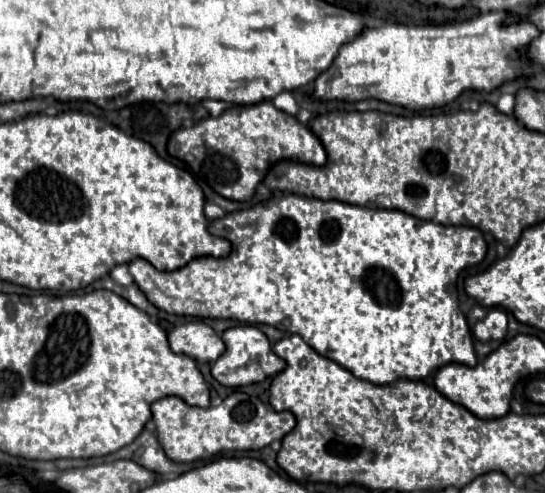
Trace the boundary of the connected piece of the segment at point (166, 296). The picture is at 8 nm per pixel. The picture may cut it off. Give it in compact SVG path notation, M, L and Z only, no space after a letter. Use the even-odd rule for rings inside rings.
M287 195L281 199L269 199L251 209L229 213L223 219L215 219L209 223L209 233L229 239L229 243L233 247L229 257L225 257L225 259L199 257L177 271L157 271L145 259L133 259L129 263L129 271L135 279L135 283L141 287L145 297L155 307L159 307L167 313L173 313L173 315L189 315L189 317L201 317L201 319L237 319L241 323L263 323L263 325L273 325L287 333L297 333L319 355L339 363L341 367L349 369L355 377L367 379L375 385L393 385L399 379L419 381L419 379L433 375L439 367L445 367L447 363L463 363L467 367L475 367L475 363L477 363L473 335L469 331L465 315L459 309L457 289L455 289L459 273L465 267L481 263L487 255L487 243L485 243L481 231L475 227L439 225L439 223L417 219L403 211L371 209L371 207L357 207L357 205L349 205L349 203L341 203L341 201L321 201L321 199L305 199L305 197L297 197L297 195Z

